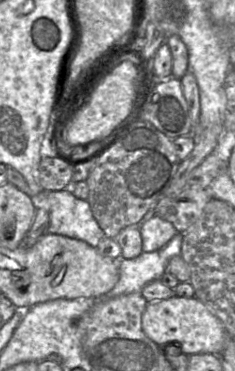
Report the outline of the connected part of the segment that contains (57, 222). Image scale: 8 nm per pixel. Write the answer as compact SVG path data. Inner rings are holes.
M65 189L60 191L42 190L30 198L36 209L43 208L48 211L49 233L82 240L92 247L97 247L100 241L107 237L95 220L88 201L75 197L72 192Z

